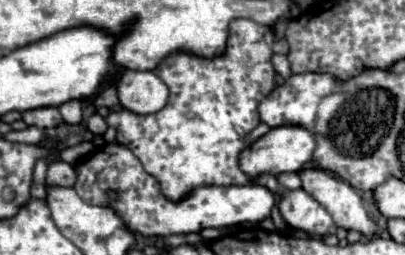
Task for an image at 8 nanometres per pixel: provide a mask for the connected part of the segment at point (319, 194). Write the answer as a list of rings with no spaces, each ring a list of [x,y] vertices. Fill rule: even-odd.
[[[308,169],[308,171],[300,171],[300,179],[302,179],[302,189],[312,195],[334,219],[334,223],[338,227],[344,227],[344,229],[354,229],[358,233],[362,233],[364,237],[372,239],[374,235],[380,237],[382,235],[382,227],[370,219],[370,215],[366,213],[364,205],[362,205],[362,199],[360,195],[342,179],[338,177],[332,177],[330,173],[322,171],[322,169]]]

